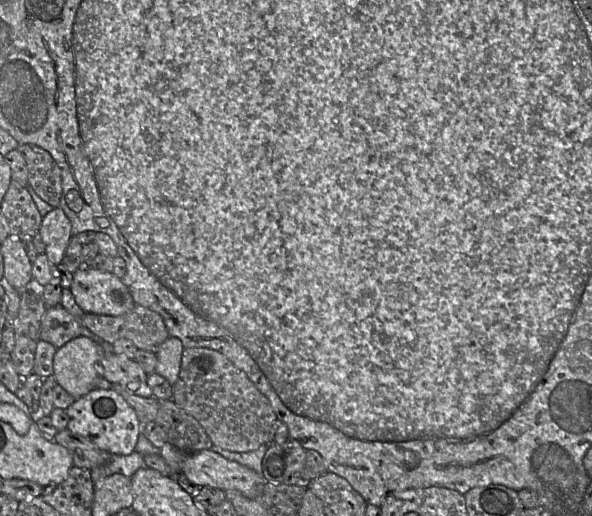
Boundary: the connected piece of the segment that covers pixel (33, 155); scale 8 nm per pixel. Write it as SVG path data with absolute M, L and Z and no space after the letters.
M19 144L17 150L23 155L28 169L28 183L34 192L53 208L60 206L62 194L60 168L43 148L33 144Z

